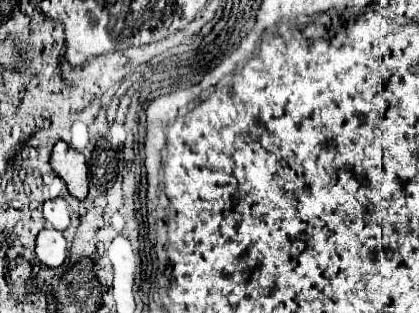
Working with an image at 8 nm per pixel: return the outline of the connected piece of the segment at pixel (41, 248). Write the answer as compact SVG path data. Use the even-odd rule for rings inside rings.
M44 228L38 234L36 256L42 264L46 264L48 268L58 268L64 264L66 254L68 254L68 248L66 248L66 238L62 232L54 228Z

